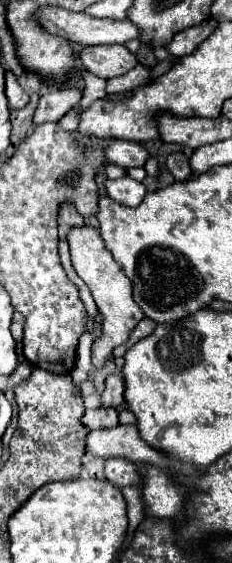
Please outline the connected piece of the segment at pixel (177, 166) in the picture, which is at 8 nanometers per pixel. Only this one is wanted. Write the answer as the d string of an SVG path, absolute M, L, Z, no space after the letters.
M173 153L167 157L165 161L169 173L175 177L175 181L185 181L191 177L191 167L189 167L189 159L183 153Z

